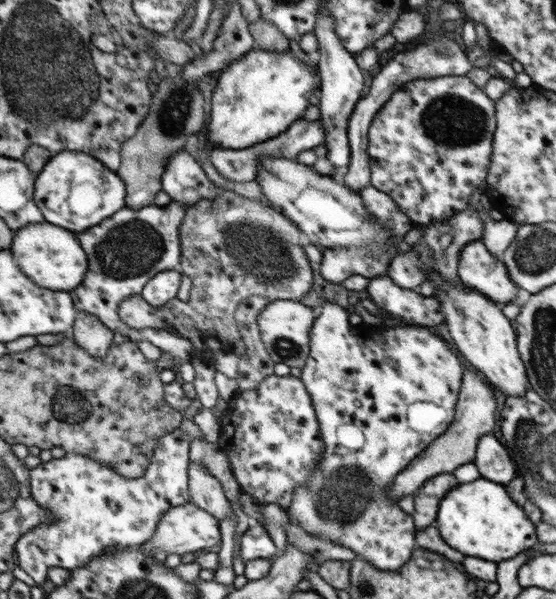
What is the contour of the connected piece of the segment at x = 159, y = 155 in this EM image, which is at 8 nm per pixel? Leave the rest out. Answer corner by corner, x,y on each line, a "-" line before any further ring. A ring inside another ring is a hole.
163,71
161,82
155,87
151,109
133,139
124,143
123,161
116,171
127,188
128,209
139,210
155,203
156,196
163,191
162,181
169,161
177,151
184,149
188,137
205,125
204,103
205,91
199,89
197,81
183,83
179,77
173,79

